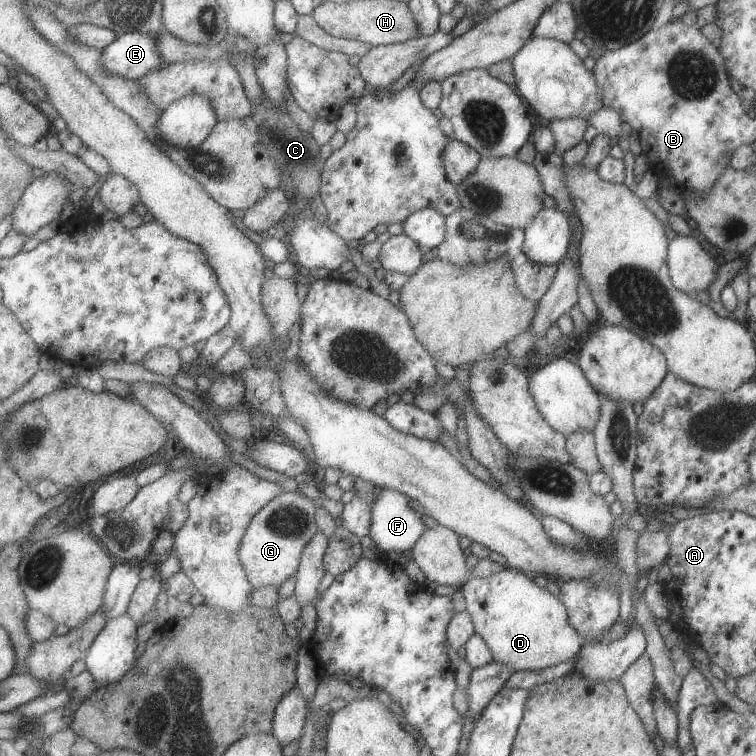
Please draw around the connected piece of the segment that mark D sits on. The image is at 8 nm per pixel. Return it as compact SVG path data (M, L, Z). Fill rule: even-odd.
M510 566L504 567L502 572L488 578L472 577L464 587L469 611L474 617L477 632L488 642L488 648L492 652L492 662L510 666L514 672L542 670L574 658L586 643L570 624L567 608L557 595L550 593L545 587L538 587L534 583L534 577L521 570Z

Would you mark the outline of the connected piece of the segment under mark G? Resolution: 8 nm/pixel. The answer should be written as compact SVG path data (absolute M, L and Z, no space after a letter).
M288 489L256 516L240 548L240 558L256 588L281 586L290 577L297 576L302 566L304 552L321 532L316 522L319 507L318 502L299 490L291 492L291 489Z

